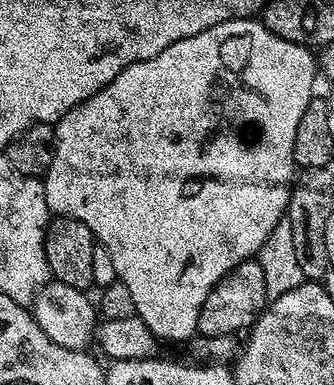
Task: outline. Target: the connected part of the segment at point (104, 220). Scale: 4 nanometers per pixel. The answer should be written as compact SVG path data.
M258 18L230 19L209 29L201 29L201 33L193 33L193 37L173 41L169 49L157 53L157 57L149 57L149 61L130 63L117 73L117 77L113 77L113 81L109 81L109 85L105 85L105 89L69 109L69 113L62 115L54 124L53 165L49 165L47 174L41 179L47 210L56 216L72 215L77 221L85 221L85 225L89 225L96 244L103 246L109 257L113 257L116 280L129 289L135 314L149 325L157 339L190 341L196 338L199 330L197 317L201 317L205 297L209 297L212 289L233 268L247 259L256 258L266 238L286 216L287 202L291 200L291 188L297 175L293 141L297 141L297 125L313 98L311 86L315 83L315 71L317 75L317 59L312 48L285 41L285 37L277 37L277 33L269 33Z

